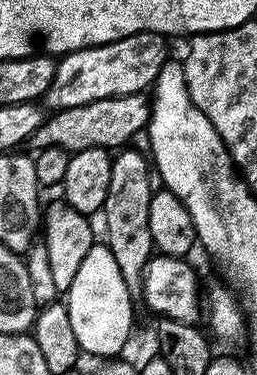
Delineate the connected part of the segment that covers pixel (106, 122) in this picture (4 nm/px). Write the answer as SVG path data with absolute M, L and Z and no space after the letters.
M144 93L128 94L118 98L104 98L103 100L91 100L91 104L75 104L75 108L63 108L54 110L42 121L40 128L32 134L31 142L37 150L43 148L63 148L70 154L78 154L87 148L103 148L110 152L116 152L128 147L129 142L137 133L144 131L147 126L147 98Z

